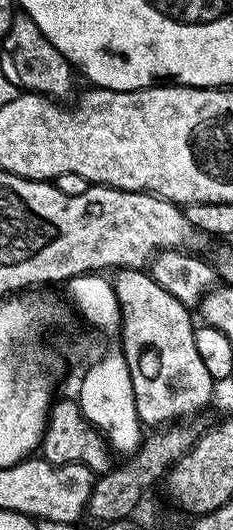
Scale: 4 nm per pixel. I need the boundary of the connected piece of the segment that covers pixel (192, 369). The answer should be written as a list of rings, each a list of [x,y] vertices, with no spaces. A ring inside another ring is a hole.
[[[121,268],[114,273],[113,283],[119,308],[123,312],[121,345],[125,360],[129,364],[129,372],[133,380],[133,392],[136,394],[136,413],[143,426],[170,426],[176,422],[186,421],[186,416],[199,412],[211,400],[217,388],[209,370],[205,370],[205,362],[201,362],[201,354],[197,354],[195,341],[196,321],[191,321],[192,309],[186,308],[169,290],[157,286],[150,271],[142,268]]]

